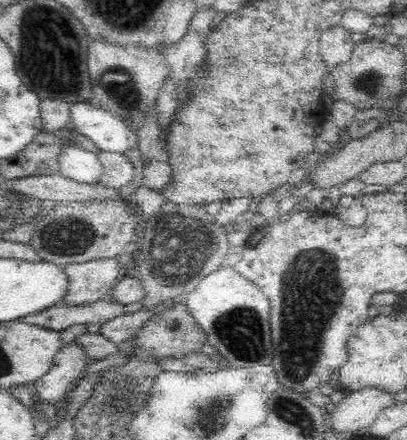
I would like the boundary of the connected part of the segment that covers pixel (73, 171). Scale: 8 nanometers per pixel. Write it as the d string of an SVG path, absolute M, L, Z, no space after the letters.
M69 143L61 149L59 171L61 175L77 183L99 183L99 175L103 171L103 166L97 154L74 143Z

